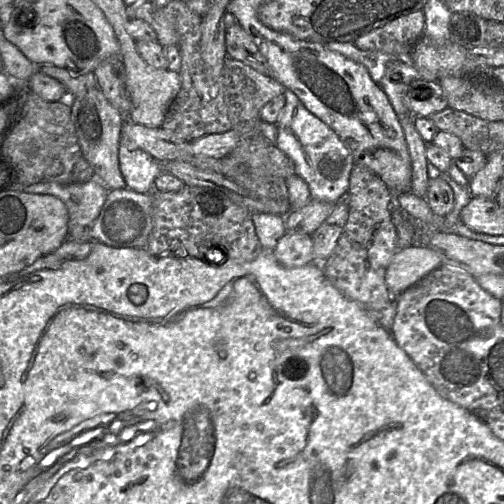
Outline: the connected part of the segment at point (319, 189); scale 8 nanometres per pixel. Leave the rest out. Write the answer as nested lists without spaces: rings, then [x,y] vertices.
[[[289,89],[284,92],[285,106],[276,123],[276,146],[295,165],[295,173],[308,185],[311,200],[336,203],[348,193],[354,159],[350,149],[339,136],[318,117],[312,114]]]

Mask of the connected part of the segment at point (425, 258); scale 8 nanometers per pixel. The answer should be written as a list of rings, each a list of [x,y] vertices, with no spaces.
[[[427,246],[399,249],[386,269],[385,283],[391,291],[402,294],[441,265],[440,255]]]

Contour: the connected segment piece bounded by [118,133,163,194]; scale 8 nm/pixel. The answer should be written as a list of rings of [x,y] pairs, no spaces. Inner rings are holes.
[[[123,133],[118,158],[127,188],[142,194],[149,194],[154,190],[154,181],[163,172],[161,162],[141,149],[128,149]]]

